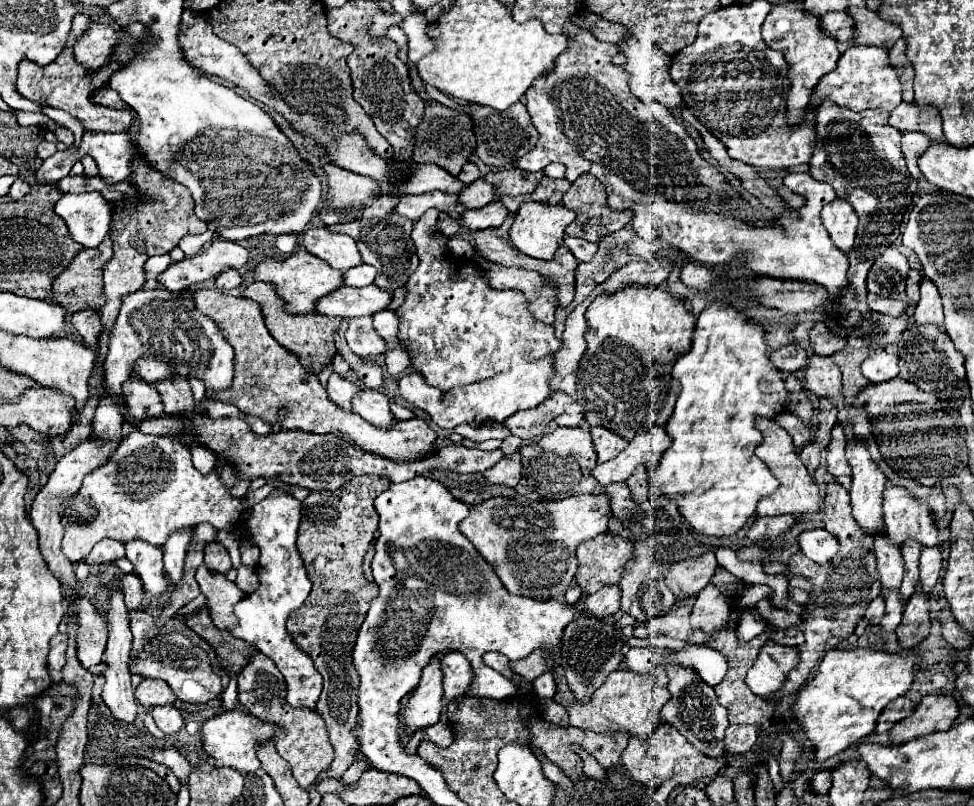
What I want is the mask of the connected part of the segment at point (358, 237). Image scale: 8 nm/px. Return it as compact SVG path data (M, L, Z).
M390 214L388 218L380 218L380 222L378 220L354 220L354 222L346 222L346 224L334 224L334 226L328 226L328 230L348 234L360 244L358 248L360 248L360 254L364 256L364 262L376 266L380 272L380 276L374 280L374 284L382 286L384 290L396 290L396 288L404 286L408 282L408 278L414 274L414 268L418 266L416 248L410 238L412 222L400 214Z

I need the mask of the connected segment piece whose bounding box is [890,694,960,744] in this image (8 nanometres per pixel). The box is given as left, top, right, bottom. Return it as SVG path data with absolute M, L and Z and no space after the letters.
M928 694L914 708L912 716L900 720L890 730L892 744L904 744L918 736L948 730L958 716L958 702L950 694Z

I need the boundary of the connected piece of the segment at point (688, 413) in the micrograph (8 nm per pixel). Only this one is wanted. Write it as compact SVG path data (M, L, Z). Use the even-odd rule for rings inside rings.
M728 298L708 302L698 316L692 350L676 360L672 376L682 384L674 414L666 422L666 432L674 438L674 442L662 454L658 470L650 476L650 484L662 488L664 494L678 502L682 516L696 532L706 536L730 536L738 532L756 512L760 498L778 490L774 474L754 454L756 446L764 440L756 428L756 418L774 420L786 412L784 406L788 404L788 390L784 386L782 372L770 362L764 324L754 318L746 318L744 312L730 304Z

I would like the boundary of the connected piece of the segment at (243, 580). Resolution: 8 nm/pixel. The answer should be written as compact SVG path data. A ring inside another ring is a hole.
M240 566L238 568L238 578L236 578L236 584L242 592L250 594L258 588L258 574L256 574L256 568L248 568L248 566Z

